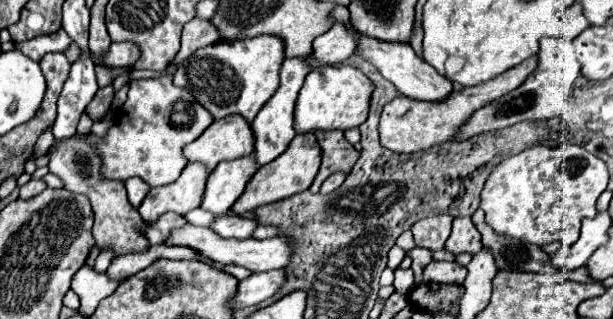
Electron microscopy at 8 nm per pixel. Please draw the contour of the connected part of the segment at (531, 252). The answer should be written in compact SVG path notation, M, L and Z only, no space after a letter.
M479 208L471 216L473 224L481 232L483 248L489 248L499 270L513 272L551 272L549 254L545 254L535 244L521 244L519 240L509 240L509 236L497 236L493 228L485 222L485 212Z

